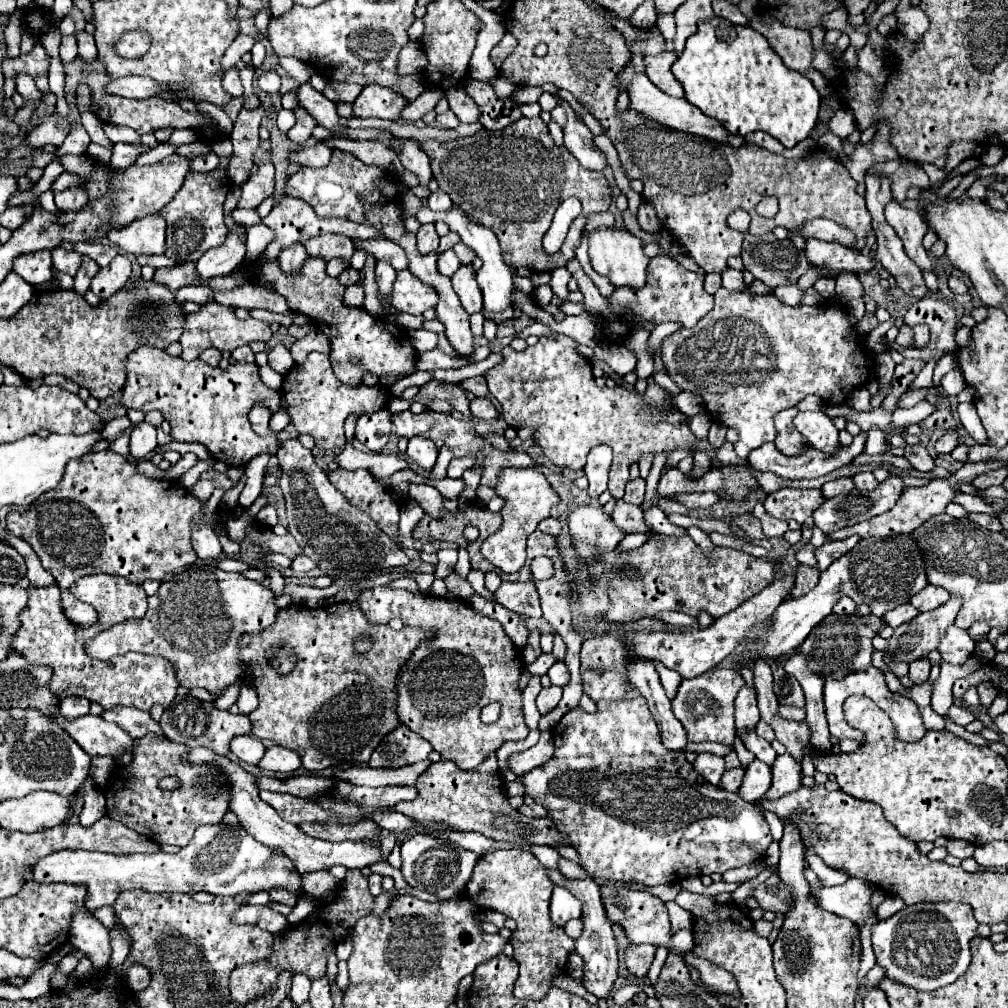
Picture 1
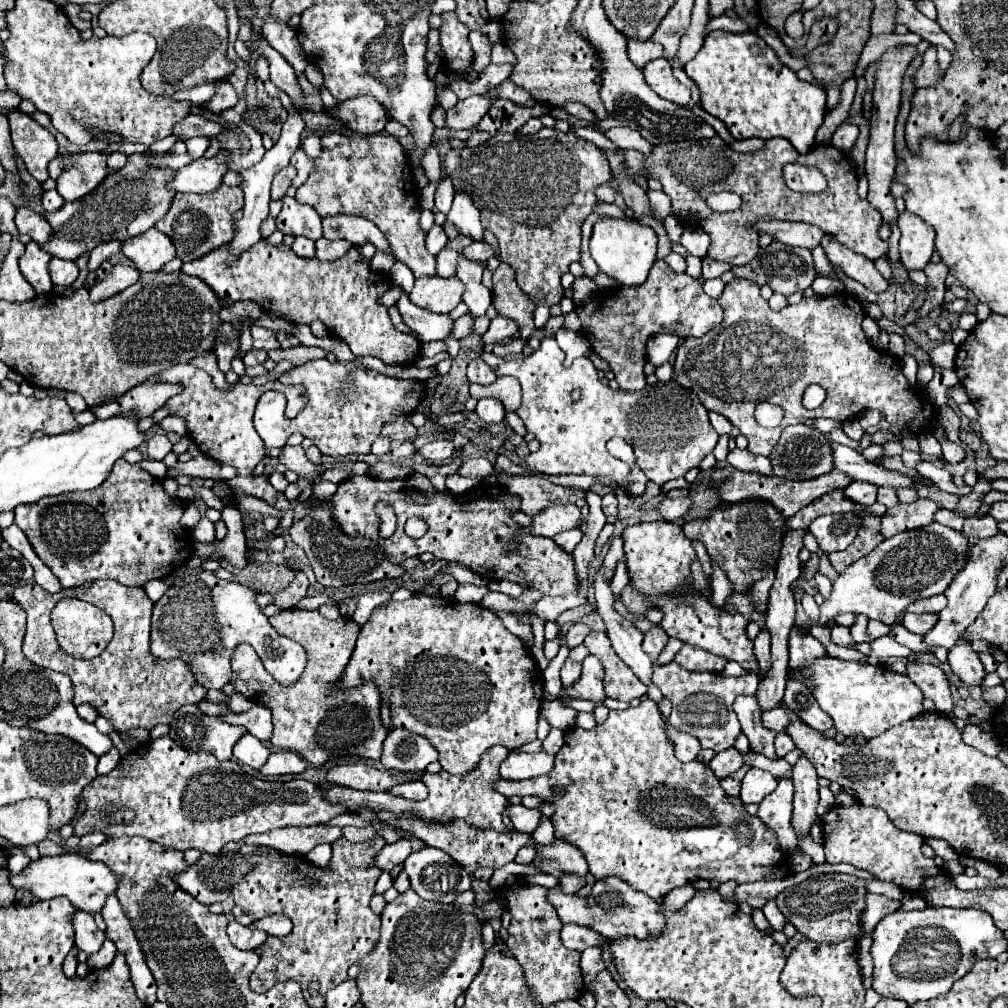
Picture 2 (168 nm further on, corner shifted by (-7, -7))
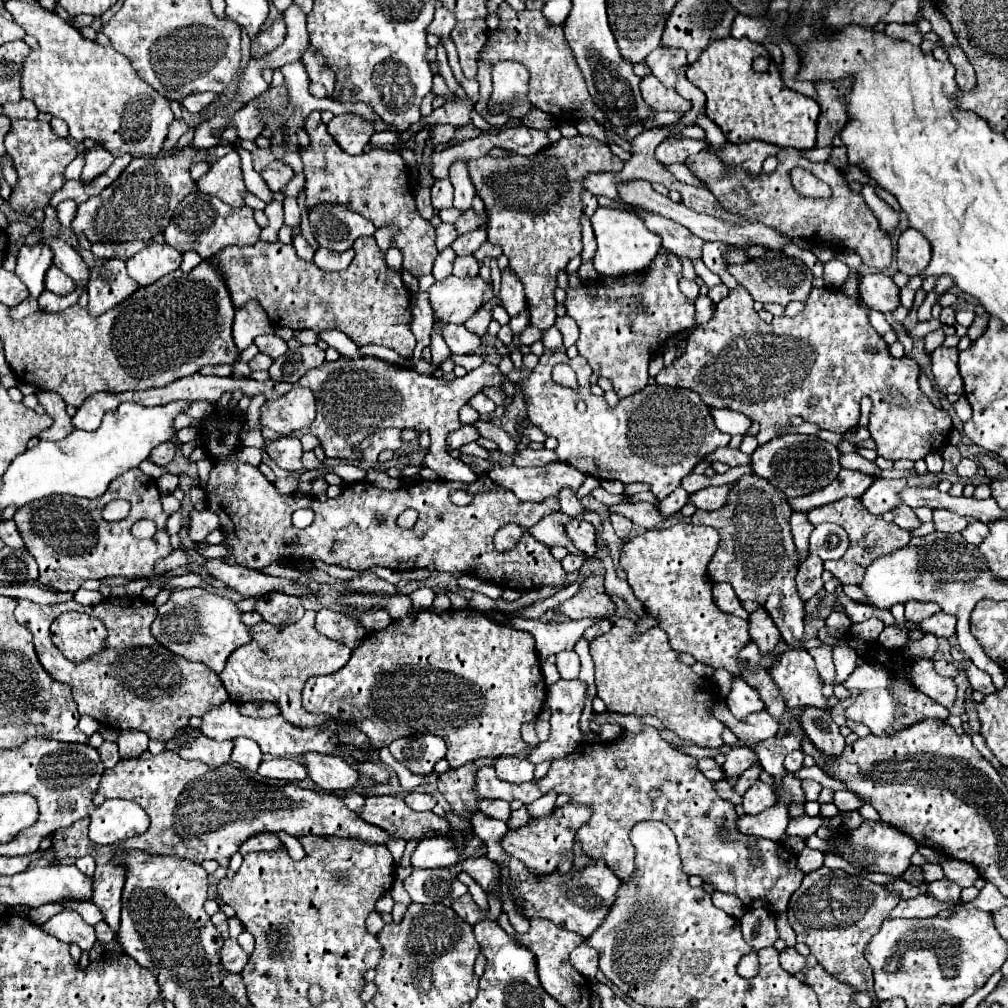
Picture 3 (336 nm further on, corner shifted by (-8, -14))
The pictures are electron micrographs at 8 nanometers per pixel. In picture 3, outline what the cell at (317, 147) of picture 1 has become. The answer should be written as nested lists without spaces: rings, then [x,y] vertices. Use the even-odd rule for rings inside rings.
[[[300,172],[300,174],[294,174],[294,178],[288,182],[288,186],[282,190],[282,194],[284,194],[284,196],[298,198],[300,190],[304,188],[304,182],[306,182],[306,176],[304,176],[304,172]]]

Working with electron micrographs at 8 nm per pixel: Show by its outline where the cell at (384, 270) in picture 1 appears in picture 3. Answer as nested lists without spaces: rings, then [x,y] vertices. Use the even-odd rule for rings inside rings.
[[[442,324],[440,326],[442,338],[446,340],[452,354],[470,354],[480,348],[480,338],[468,332],[464,326],[458,324]]]

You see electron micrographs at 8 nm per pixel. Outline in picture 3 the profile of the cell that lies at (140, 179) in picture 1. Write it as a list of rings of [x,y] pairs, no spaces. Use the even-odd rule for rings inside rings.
[[[230,152],[220,158],[210,170],[196,182],[196,190],[208,196],[216,196],[230,206],[244,206],[242,194],[246,192],[240,168],[238,152]]]

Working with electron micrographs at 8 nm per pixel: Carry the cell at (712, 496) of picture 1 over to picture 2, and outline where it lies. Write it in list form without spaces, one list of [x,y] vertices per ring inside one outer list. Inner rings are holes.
[[[665,497],[659,505],[657,505],[657,511],[661,513],[661,517],[665,521],[677,521],[681,519],[691,507],[691,499],[689,497],[679,497],[679,499],[669,499]]]

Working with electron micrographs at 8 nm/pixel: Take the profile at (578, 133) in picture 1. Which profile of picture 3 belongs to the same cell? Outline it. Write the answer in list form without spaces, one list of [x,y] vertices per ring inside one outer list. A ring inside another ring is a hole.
[[[642,212],[638,216],[648,226],[648,230],[652,230],[654,234],[658,234],[662,238],[662,246],[666,250],[674,252],[676,256],[690,258],[690,260],[700,258],[700,248],[702,248],[704,240],[690,234],[688,228],[684,228],[678,222],[672,222],[670,218],[664,218],[660,214],[652,214],[652,212]]]

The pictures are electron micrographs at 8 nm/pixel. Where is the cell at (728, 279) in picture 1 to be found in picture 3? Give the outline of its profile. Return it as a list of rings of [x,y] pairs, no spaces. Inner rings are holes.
[[[692,260],[692,264],[694,264],[694,268],[696,268],[696,274],[706,282],[708,288],[712,288],[712,286],[716,286],[716,284],[722,282],[716,274],[712,274],[708,268],[704,268],[704,262],[702,262],[702,260]]]

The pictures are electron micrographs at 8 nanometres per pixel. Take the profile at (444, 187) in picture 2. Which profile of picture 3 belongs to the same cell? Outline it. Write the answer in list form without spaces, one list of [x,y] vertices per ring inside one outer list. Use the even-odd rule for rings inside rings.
[[[436,180],[432,186],[432,206],[436,210],[452,208],[452,182],[446,180]]]

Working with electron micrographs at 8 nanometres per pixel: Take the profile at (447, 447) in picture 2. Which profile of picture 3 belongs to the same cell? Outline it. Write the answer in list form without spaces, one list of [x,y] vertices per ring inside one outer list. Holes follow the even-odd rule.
[[[462,426],[448,436],[448,446],[458,450],[460,446],[464,446],[468,442],[476,442],[478,438],[480,438],[480,434],[474,430],[474,426]]]

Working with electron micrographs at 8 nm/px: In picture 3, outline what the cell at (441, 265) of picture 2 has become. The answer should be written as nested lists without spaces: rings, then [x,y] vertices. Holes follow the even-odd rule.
[[[452,248],[442,250],[442,252],[438,254],[438,258],[436,258],[436,262],[434,262],[434,270],[432,270],[434,278],[436,278],[436,280],[444,280],[446,276],[450,276],[450,274],[452,274],[454,260],[456,260],[456,254],[454,254]]]

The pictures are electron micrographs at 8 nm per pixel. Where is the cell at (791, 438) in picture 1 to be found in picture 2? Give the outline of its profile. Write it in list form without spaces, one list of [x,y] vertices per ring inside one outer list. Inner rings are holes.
[[[791,425],[785,427],[781,433],[781,439],[769,455],[771,465],[773,465],[773,475],[791,479],[791,481],[803,481],[803,479],[813,479],[819,475],[825,475],[833,471],[833,453],[831,453],[831,441],[825,433],[821,433],[815,427],[807,425]]]

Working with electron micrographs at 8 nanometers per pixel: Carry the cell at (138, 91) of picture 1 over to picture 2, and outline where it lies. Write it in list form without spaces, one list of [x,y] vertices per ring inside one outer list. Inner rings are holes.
[[[205,83],[199,85],[195,89],[187,89],[187,91],[177,91],[175,95],[171,95],[171,99],[175,101],[189,101],[191,105],[203,105],[205,101],[209,101],[213,97],[213,89],[217,87],[217,83]]]

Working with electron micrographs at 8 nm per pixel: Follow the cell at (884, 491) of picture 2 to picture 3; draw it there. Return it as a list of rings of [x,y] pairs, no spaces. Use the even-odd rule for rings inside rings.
[[[900,504],[900,506],[896,506],[896,510],[892,510],[892,514],[894,514],[894,524],[898,524],[904,530],[912,532],[914,528],[920,526],[920,520],[914,516],[914,512],[912,512],[910,506]]]

